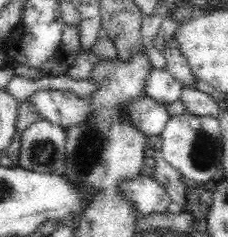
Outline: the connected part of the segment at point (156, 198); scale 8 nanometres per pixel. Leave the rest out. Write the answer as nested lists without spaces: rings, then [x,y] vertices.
[[[135,175],[133,179],[117,179],[119,196],[125,198],[135,215],[144,217],[152,213],[168,211],[172,202],[165,188],[155,179],[143,175]]]

